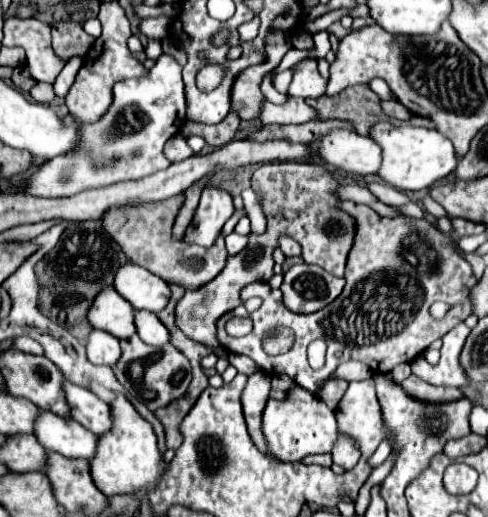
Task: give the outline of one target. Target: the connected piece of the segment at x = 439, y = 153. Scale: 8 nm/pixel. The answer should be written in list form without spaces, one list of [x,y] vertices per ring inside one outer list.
[[[375,123],[369,129],[369,137],[377,141],[377,145],[383,149],[381,169],[377,175],[401,189],[401,191],[419,191],[429,189],[433,183],[447,177],[457,167],[457,157],[453,143],[441,135],[437,129],[425,129],[425,127],[411,127],[411,125],[395,125],[395,123]]]

